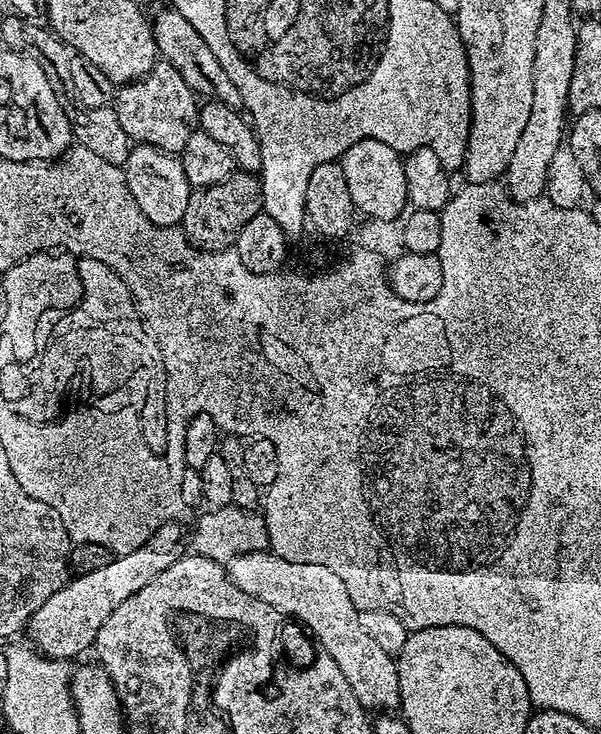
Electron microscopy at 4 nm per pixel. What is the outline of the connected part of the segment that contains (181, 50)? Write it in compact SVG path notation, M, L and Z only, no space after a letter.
M171 10L160 12L151 21L152 34L156 39L156 51L170 66L174 66L174 70L178 70L182 74L182 82L186 82L186 86L190 86L190 90L195 92L197 97L211 98L213 100L221 100L226 106L239 109L241 107L240 95L234 86L234 82L230 82L230 78L226 78L226 70L222 70L222 66L218 63L218 58L214 58L214 50L210 50L210 46L206 46L206 42L202 38L202 34L198 34L198 30L194 30L194 26L190 26L190 22L186 22L186 18L182 18L182 14Z

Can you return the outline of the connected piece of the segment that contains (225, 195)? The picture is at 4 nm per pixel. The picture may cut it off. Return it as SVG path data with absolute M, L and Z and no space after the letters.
M239 170L232 173L226 182L218 182L214 186L193 188L190 198L186 202L186 214L182 221L184 236L202 252L221 252L223 248L231 248L236 243L238 234L250 218L261 215L264 203L260 197L260 177L250 172Z

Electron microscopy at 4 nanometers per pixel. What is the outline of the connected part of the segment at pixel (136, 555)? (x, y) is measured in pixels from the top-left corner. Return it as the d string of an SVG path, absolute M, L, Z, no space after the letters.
M176 522L163 524L145 544L138 546L138 550L130 550L130 554L125 556L116 556L110 562L106 562L106 566L102 566L98 570L90 570L90 574L73 575L67 584L54 590L54 594L50 594L50 598L46 598L46 602L42 602L42 606L38 606L38 610L34 610L34 614L26 625L27 643L44 656L49 656L51 660L65 662L72 662L75 656L82 655L87 648L89 651L96 643L98 630L102 630L102 622L106 622L106 618L110 618L110 614L122 602L126 602L126 598L130 598L130 594L136 594L138 590L142 590L142 586L146 586L146 582L150 582L150 578L158 578L158 574L162 574L162 570L166 570L166 566L170 566L174 561L180 559L186 548L186 532L183 532L179 528L180 526Z

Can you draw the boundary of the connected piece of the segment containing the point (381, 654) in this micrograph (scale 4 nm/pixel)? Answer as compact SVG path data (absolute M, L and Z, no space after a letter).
M271 550L242 554L231 560L227 569L228 577L234 582L234 586L238 586L238 590L242 590L242 594L250 594L250 598L258 598L258 602L266 602L266 606L274 606L274 610L299 622L307 629L312 639L326 650L326 654L330 654L330 658L338 662L338 670L346 674L346 682L350 682L350 690L354 690L363 708L376 714L388 714L399 709L400 691L396 661L393 656L386 654L385 650L382 650L362 628L362 623L359 621L360 613L357 612L354 602L350 602L350 594L346 594L346 586L342 578L334 574L334 570L326 570L326 566L290 562Z

